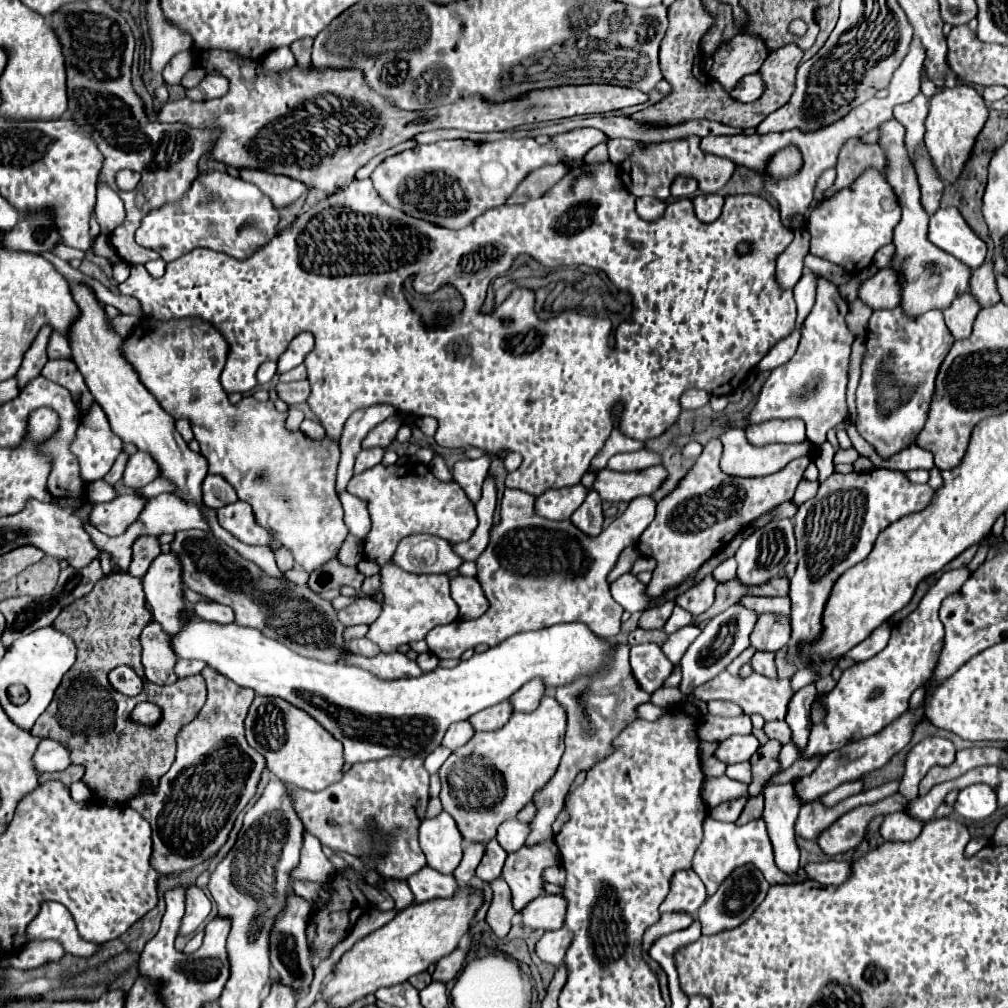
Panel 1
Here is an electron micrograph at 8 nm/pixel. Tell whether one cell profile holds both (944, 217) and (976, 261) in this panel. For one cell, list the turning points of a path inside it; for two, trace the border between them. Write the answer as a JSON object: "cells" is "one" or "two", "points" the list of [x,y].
{"cells":"one","points":[[965,236]]}

